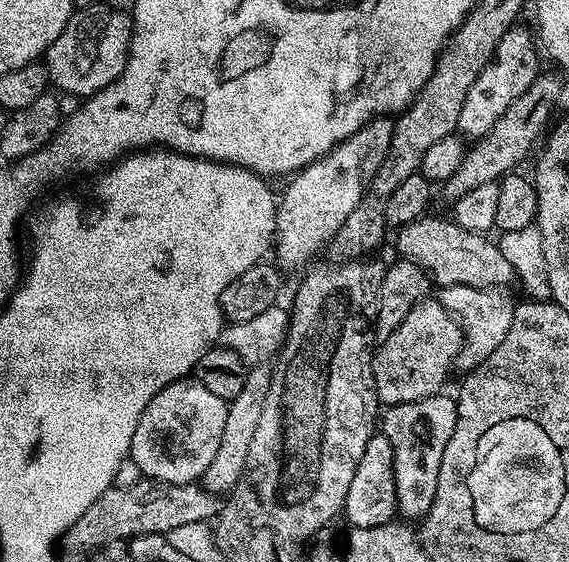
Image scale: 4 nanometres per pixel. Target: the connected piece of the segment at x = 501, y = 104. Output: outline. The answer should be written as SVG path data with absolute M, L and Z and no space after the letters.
M515 25L507 33L503 33L503 41L499 41L491 61L485 66L483 73L475 77L475 85L471 85L471 93L467 93L467 101L463 101L463 109L459 113L457 122L457 131L466 140L469 138L469 141L476 141L488 133L495 125L495 121L499 121L499 117L507 113L507 105L511 105L515 97L523 97L531 81L537 79L539 47L535 42L534 32L529 31L524 31L521 25Z

